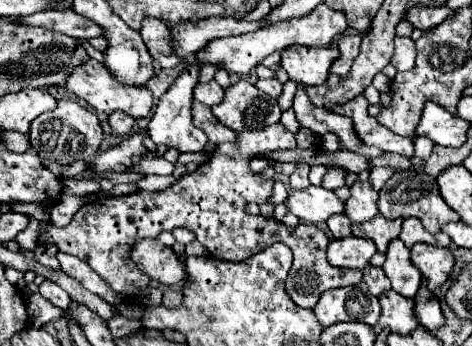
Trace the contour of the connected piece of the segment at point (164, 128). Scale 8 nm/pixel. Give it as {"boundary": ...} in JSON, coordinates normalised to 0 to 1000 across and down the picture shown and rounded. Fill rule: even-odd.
{"boundary":[[[396,188],[388,211],[371,228],[362,257],[337,286],[333,315],[311,361],[316,396],[324,402],[328,419],[354,419],[362,431],[375,431],[379,442],[417,442],[439,419],[434,384],[426,373],[413,373],[413,361],[405,361],[405,292],[409,292],[409,251],[417,246],[417,223],[422,223],[422,199],[413,199],[413,188]]]}

